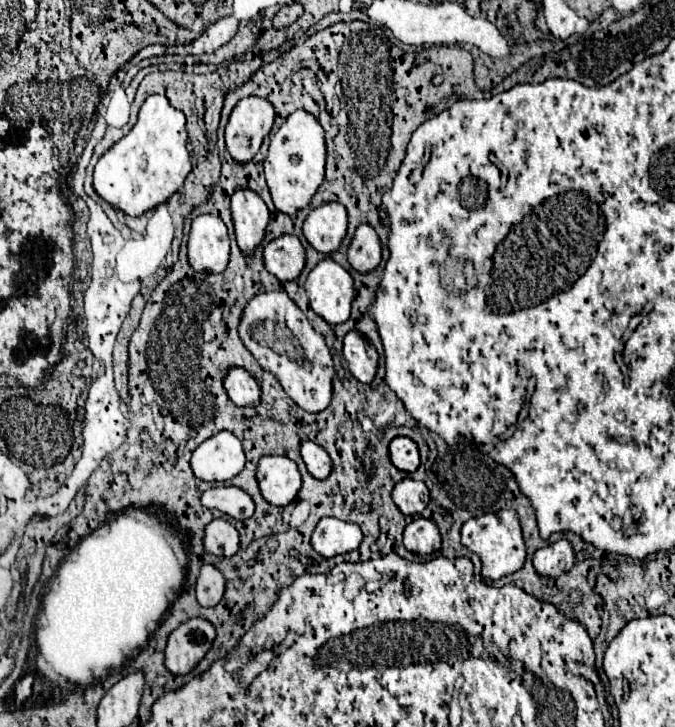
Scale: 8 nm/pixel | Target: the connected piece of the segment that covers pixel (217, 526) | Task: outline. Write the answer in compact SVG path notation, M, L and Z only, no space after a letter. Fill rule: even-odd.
M217 518L207 524L205 550L217 556L233 556L239 552L239 530L225 518Z

